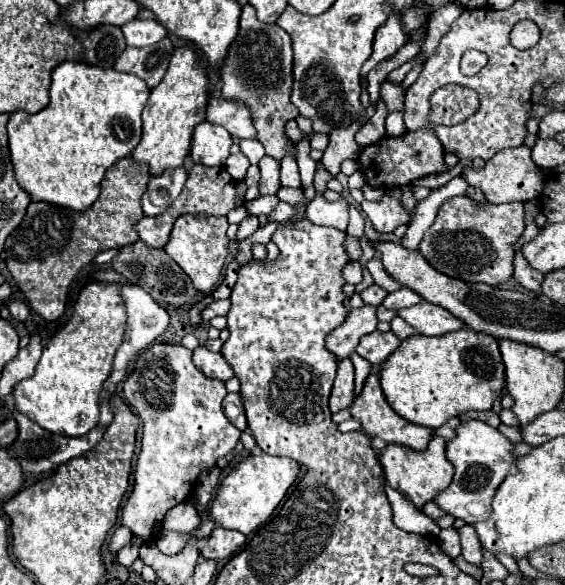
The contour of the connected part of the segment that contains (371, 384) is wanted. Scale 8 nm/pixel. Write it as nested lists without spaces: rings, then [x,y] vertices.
[[[375,373],[369,375],[369,379],[365,381],[365,387],[361,391],[361,395],[355,397],[355,401],[351,403],[349,411],[351,411],[351,417],[361,423],[361,429],[363,429],[363,433],[367,437],[381,437],[385,443],[399,443],[399,445],[409,447],[413,451],[425,451],[427,445],[429,445],[429,441],[431,441],[431,437],[433,437],[433,429],[409,423],[409,421],[405,421],[403,417],[399,417],[389,407],[389,403],[383,397],[383,391],[379,387],[379,377]]]

